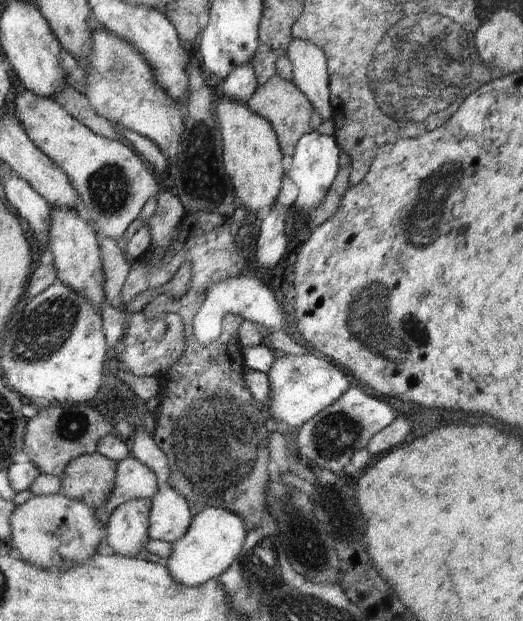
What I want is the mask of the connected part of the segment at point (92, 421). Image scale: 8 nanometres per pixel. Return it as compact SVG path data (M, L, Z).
M45 403L38 407L37 415L26 424L22 451L28 454L39 474L60 477L70 460L96 452L98 440L111 433L115 433L114 427L93 405L85 403L58 406Z

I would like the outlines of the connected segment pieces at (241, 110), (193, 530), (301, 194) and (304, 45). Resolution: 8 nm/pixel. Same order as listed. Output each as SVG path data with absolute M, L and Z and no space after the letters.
M226 96L218 100L216 110L222 134L224 168L231 178L234 196L238 206L244 206L248 213L257 214L262 208L274 205L284 176L283 154L274 127L262 116L252 112L247 104L230 100Z
M206 506L193 516L188 532L172 544L172 554L170 558L164 558L164 568L168 568L172 580L182 586L192 588L204 584L230 568L230 564L238 558L238 553L242 552L246 535L244 522L238 514L228 512L225 508Z
M316 130L305 134L297 142L292 156L292 165L287 175L298 189L297 198L291 208L300 214L311 215L322 198L326 196L340 168L340 147L333 136L320 134Z
M293 38L288 44L286 56L292 62L294 86L310 100L322 123L332 120L333 108L330 100L329 74L326 56L317 44Z

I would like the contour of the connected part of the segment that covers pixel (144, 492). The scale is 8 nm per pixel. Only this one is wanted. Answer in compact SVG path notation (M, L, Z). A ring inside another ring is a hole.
M132 456L125 458L117 463L112 494L100 508L94 508L94 516L106 524L117 505L132 499L152 499L158 488L156 474L148 466Z

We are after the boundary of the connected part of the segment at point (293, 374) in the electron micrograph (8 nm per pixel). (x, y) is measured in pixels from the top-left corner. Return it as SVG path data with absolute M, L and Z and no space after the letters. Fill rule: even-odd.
M312 353L275 358L266 376L270 382L270 402L266 406L270 426L280 434L289 432L294 435L306 421L336 402L352 386L348 374L344 374L338 365Z

